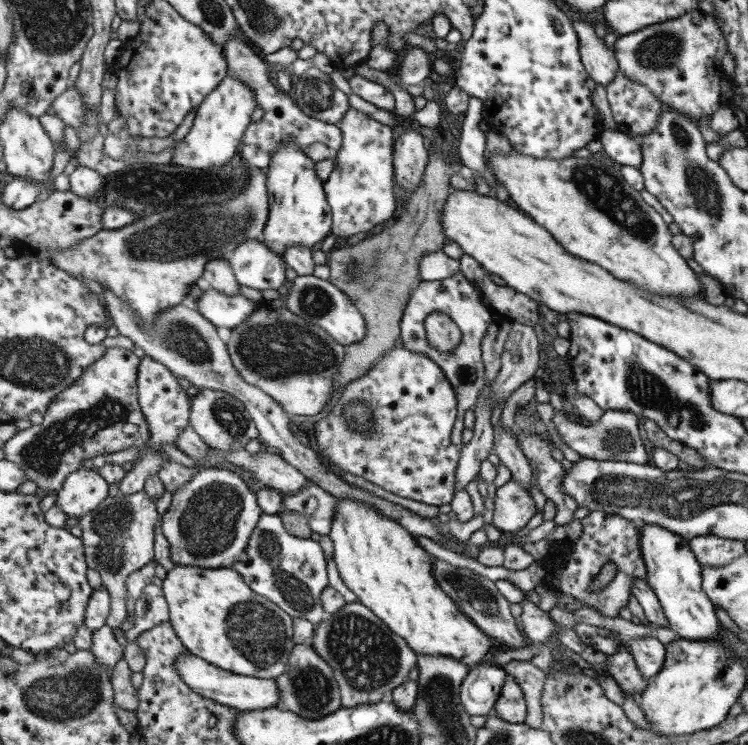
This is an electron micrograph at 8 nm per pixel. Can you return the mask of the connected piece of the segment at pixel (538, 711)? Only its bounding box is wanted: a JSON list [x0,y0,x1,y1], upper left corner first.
[504,659,548,728]

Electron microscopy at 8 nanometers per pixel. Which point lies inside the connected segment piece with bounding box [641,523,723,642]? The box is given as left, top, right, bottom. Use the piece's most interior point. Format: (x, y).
(674, 573)

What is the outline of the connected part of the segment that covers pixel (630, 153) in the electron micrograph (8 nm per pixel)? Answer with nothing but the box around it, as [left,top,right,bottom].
[600,128,642,166]

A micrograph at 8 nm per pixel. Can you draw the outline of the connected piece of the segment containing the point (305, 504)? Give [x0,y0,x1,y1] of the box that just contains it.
[284,483,338,535]

